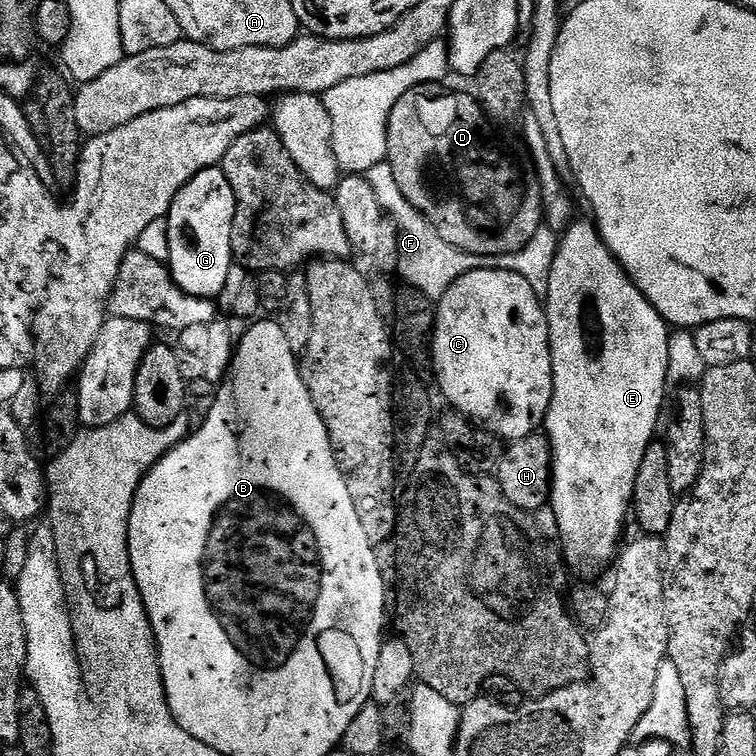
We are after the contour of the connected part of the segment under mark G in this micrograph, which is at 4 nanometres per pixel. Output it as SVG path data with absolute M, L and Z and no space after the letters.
M223 167L202 169L174 198L166 217L168 222L168 271L186 294L207 300L219 297L226 284L232 259L232 231L236 213L236 195Z

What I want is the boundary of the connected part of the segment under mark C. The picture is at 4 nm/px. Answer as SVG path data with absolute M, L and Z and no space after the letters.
M474 270L450 285L444 296L435 305L434 311L436 322L432 329L432 361L438 363L441 371L441 383L444 383L444 390L448 396L451 396L453 406L459 415L467 416L473 422L479 422L487 431L500 437L504 442L521 440L530 434L541 431L545 427L554 394L554 370L552 369L552 351L548 333L548 313L542 299L538 294L534 294L534 290L530 288L526 279L522 278L521 274L510 270Z

